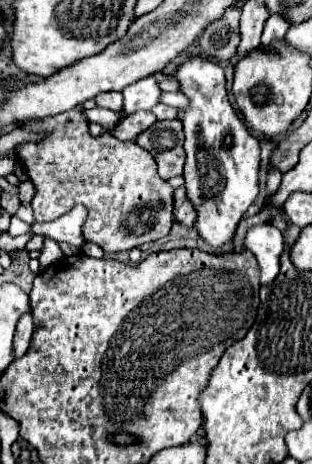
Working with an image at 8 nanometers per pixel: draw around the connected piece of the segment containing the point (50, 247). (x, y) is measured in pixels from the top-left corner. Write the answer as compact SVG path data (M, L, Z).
M45 237L44 246L39 256L41 270L44 270L48 266L55 264L55 262L63 258L63 256L64 255L58 243L50 237Z

